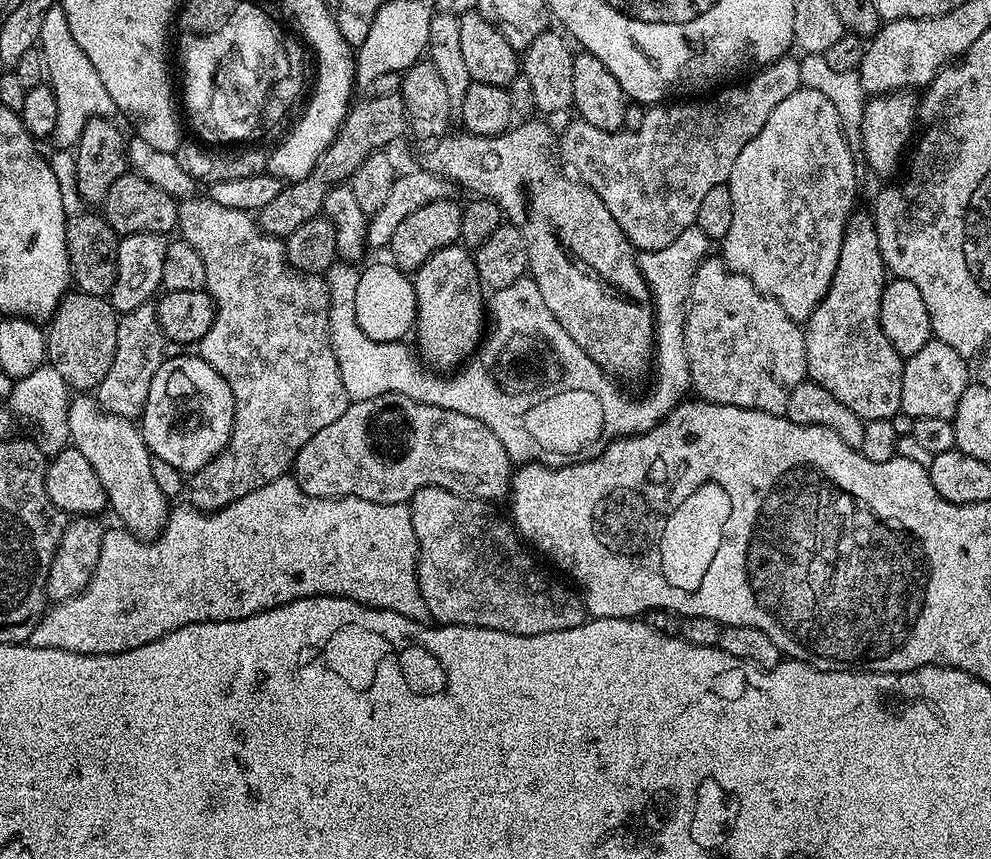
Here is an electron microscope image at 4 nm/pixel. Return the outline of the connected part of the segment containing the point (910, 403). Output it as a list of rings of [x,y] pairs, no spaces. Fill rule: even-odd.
[[[935,338],[926,342],[918,354],[904,360],[902,370],[902,402],[900,411],[911,420],[918,418],[946,418],[956,417],[958,402],[962,402],[962,394],[970,383],[970,364],[954,346],[946,346],[946,342]]]

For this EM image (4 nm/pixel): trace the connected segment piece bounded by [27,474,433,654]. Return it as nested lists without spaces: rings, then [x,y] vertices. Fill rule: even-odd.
[[[285,474],[279,476],[274,482],[246,494],[246,498],[238,498],[238,502],[230,502],[230,506],[217,512],[202,512],[191,506],[173,507],[169,511],[164,531],[154,540],[140,540],[127,528],[115,527],[109,527],[104,533],[102,550],[98,554],[98,566],[94,570],[92,581],[71,600],[53,603],[40,617],[38,626],[34,626],[34,634],[30,634],[27,641],[33,648],[70,650],[74,654],[118,654],[126,650],[134,650],[138,646],[146,646],[146,642],[154,642],[166,633],[178,630],[182,626],[190,626],[194,622],[241,620],[283,604],[289,604],[298,598],[310,598],[311,596],[341,596],[364,604],[367,608],[381,608],[390,610],[394,614],[402,614],[402,618],[410,618],[419,624],[431,625],[433,623],[430,610],[426,610],[426,598],[422,598],[422,590],[418,586],[418,574],[416,573],[418,542],[414,538],[412,510],[408,504],[379,504],[357,496],[339,498],[311,496],[300,489],[300,483],[295,478]]]

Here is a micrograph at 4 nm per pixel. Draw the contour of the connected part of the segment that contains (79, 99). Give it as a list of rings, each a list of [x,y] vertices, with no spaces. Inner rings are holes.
[[[59,3],[50,6],[45,20],[42,22],[42,34],[38,45],[44,54],[47,83],[52,85],[58,98],[58,126],[54,126],[51,139],[60,150],[72,150],[78,141],[82,130],[92,120],[108,118],[117,111],[114,98],[102,86],[102,78],[98,78],[98,70],[90,63],[90,58],[82,52],[82,46],[74,42],[74,34],[70,34],[70,26],[66,22],[66,14],[60,9]]]

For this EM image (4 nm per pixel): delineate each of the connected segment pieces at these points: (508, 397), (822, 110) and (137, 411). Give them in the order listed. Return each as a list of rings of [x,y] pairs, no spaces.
[[[693,226],[682,230],[682,234],[678,238],[674,238],[674,242],[670,246],[666,246],[662,250],[639,253],[640,272],[644,275],[644,280],[647,282],[650,291],[652,291],[652,307],[656,309],[656,347],[654,349],[656,381],[649,386],[648,393],[641,400],[631,400],[626,393],[620,392],[619,386],[616,385],[619,383],[614,382],[613,377],[609,376],[603,368],[600,368],[598,362],[594,362],[594,358],[590,358],[586,354],[586,350],[582,350],[582,346],[578,346],[578,342],[574,342],[574,338],[570,338],[570,334],[566,334],[562,322],[558,322],[558,318],[554,318],[554,314],[550,314],[550,309],[547,308],[546,302],[542,302],[542,294],[538,294],[538,286],[533,282],[531,275],[528,274],[525,274],[518,282],[510,282],[510,286],[495,289],[491,293],[490,299],[486,304],[487,311],[490,313],[490,331],[483,337],[479,347],[467,357],[463,367],[448,375],[437,374],[435,371],[432,371],[433,373],[424,372],[425,365],[422,363],[421,357],[411,347],[408,349],[407,343],[397,342],[391,344],[390,342],[382,342],[379,344],[374,342],[374,338],[366,338],[366,334],[362,334],[362,330],[358,326],[358,318],[354,314],[354,290],[358,286],[360,272],[357,265],[352,262],[334,263],[328,267],[326,273],[328,281],[328,333],[330,334],[330,342],[334,350],[334,358],[338,362],[338,370],[342,374],[342,386],[346,386],[346,394],[349,401],[352,402],[378,398],[382,394],[393,392],[394,394],[406,394],[406,398],[414,398],[414,402],[442,406],[442,410],[458,410],[458,414],[466,414],[466,418],[478,418],[478,422],[482,422],[486,426],[490,426],[490,430],[494,430],[494,435],[497,436],[498,442],[502,442],[502,446],[506,446],[506,454],[509,458],[520,464],[544,464],[547,468],[565,468],[581,460],[592,460],[594,457],[603,454],[613,440],[621,440],[623,436],[637,436],[643,432],[649,432],[665,416],[670,415],[689,395],[692,388],[692,379],[690,378],[690,366],[686,358],[684,323],[686,322],[686,310],[688,309],[688,299],[690,298],[690,286],[694,282],[694,274],[698,270],[698,266],[709,255],[708,248],[710,248],[710,242],[706,238],[706,234],[702,234],[702,230],[698,230]]]
[[[801,86],[797,92],[790,94],[790,98],[782,98],[782,102],[774,106],[770,118],[766,118],[766,126],[762,126],[762,130],[758,130],[758,134],[754,134],[754,138],[750,138],[746,146],[742,146],[742,154],[738,154],[734,170],[730,170],[727,186],[730,190],[730,199],[734,201],[734,219],[731,220],[730,230],[726,230],[726,238],[722,241],[723,262],[732,272],[750,278],[750,282],[754,282],[757,290],[774,298],[782,306],[782,310],[786,310],[786,314],[790,314],[790,318],[797,322],[806,322],[812,317],[814,310],[824,301],[824,295],[830,290],[830,282],[836,273],[844,231],[848,225],[848,217],[854,212],[852,203],[856,200],[856,164],[852,161],[852,148],[853,145],[844,137],[842,122],[838,122],[834,106],[824,95],[818,94],[818,90]]]
[[[149,302],[123,313],[118,319],[118,346],[114,346],[114,362],[106,378],[94,389],[94,398],[105,412],[130,421],[143,417],[146,398],[150,398],[150,382],[164,365],[166,341],[162,334],[155,303]]]

